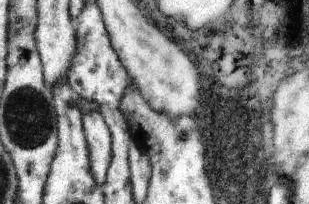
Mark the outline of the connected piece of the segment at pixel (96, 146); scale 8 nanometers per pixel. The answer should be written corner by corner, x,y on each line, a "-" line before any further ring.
98,110
84,112
82,125
88,142
92,176
96,178
98,186
103,186
111,162
111,135
108,126

